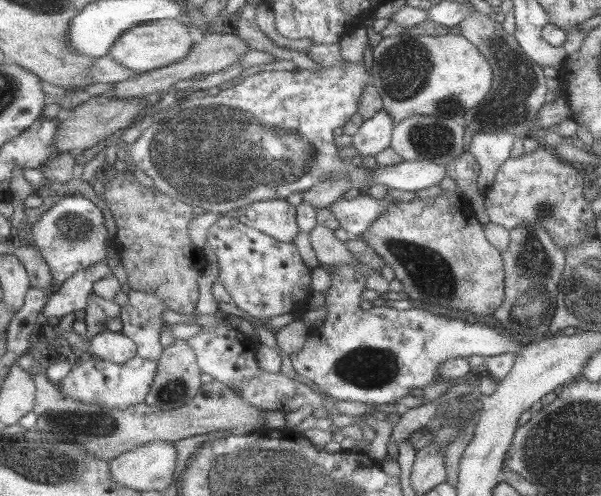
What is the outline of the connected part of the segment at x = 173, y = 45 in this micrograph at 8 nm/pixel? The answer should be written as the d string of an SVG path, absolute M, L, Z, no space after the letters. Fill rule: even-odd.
M161 19L159 21L141 24L133 29L127 30L119 41L113 46L110 54L123 63L129 69L147 73L162 67L173 65L173 63L189 57L195 48L191 27L182 23L180 19Z

